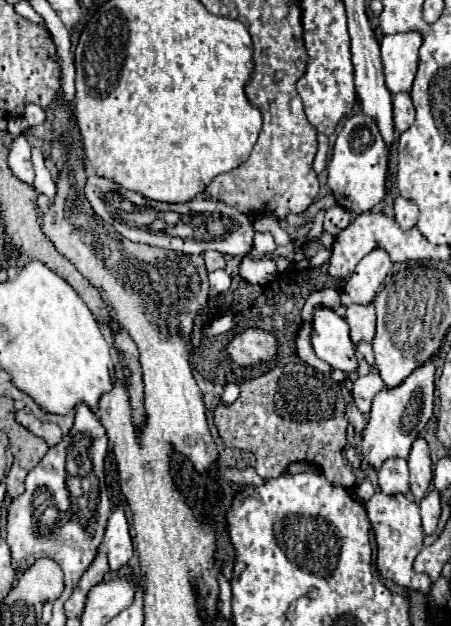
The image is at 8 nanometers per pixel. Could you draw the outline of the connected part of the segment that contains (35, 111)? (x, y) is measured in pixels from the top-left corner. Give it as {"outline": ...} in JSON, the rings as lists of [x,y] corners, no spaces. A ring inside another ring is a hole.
{"outline":[[[27,104],[27,106],[25,106],[25,114],[23,114],[23,118],[29,122],[29,126],[37,126],[37,124],[43,124],[43,122],[45,122],[47,114],[45,114],[45,110],[43,110],[41,106]]]}

